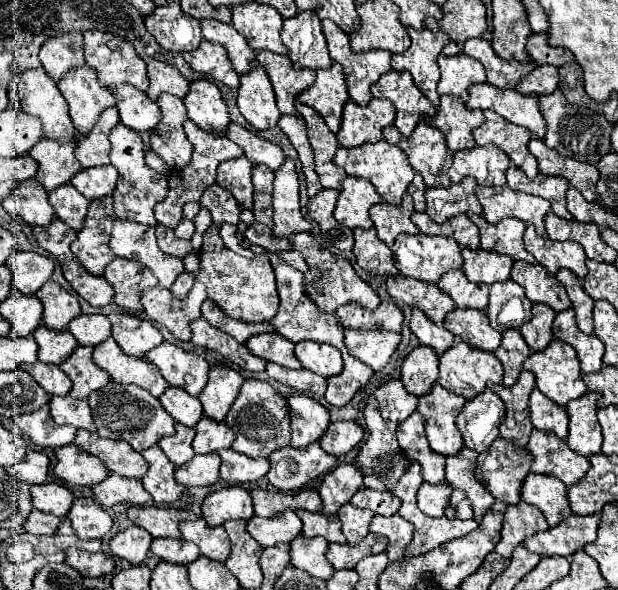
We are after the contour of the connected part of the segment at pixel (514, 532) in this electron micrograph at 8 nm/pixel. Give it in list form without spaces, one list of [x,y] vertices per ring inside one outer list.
[[[520,501],[518,505],[510,505],[504,513],[500,541],[494,551],[504,559],[510,559],[514,547],[518,547],[526,537],[546,529],[546,519],[534,505],[528,505],[524,501]]]

